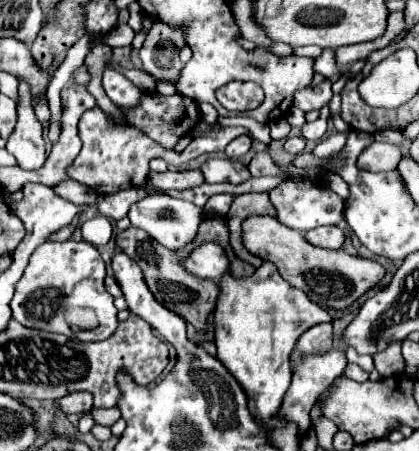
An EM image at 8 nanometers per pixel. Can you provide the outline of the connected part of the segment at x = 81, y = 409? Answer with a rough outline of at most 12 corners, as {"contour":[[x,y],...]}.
{"contour":[[70,393],[60,399],[60,409],[66,415],[88,413],[92,395]]}

